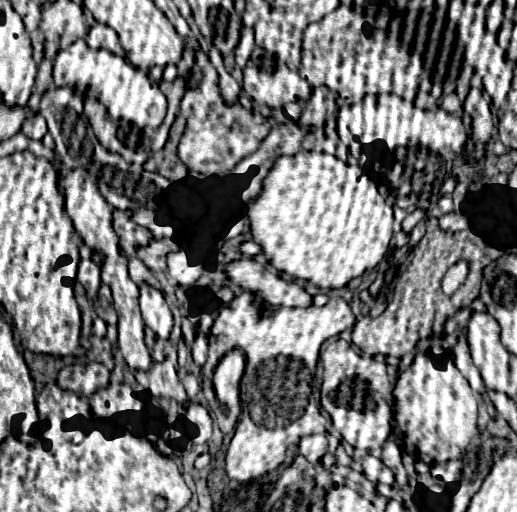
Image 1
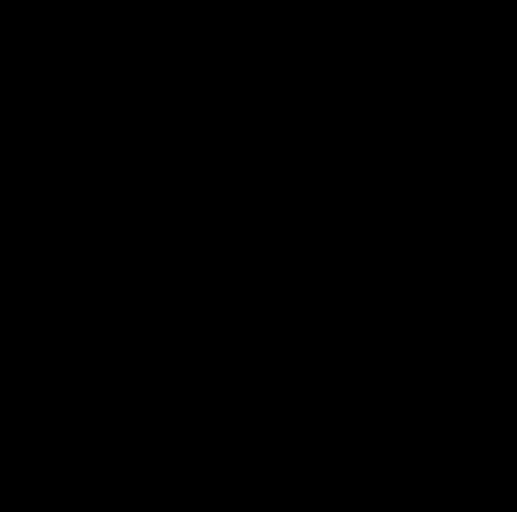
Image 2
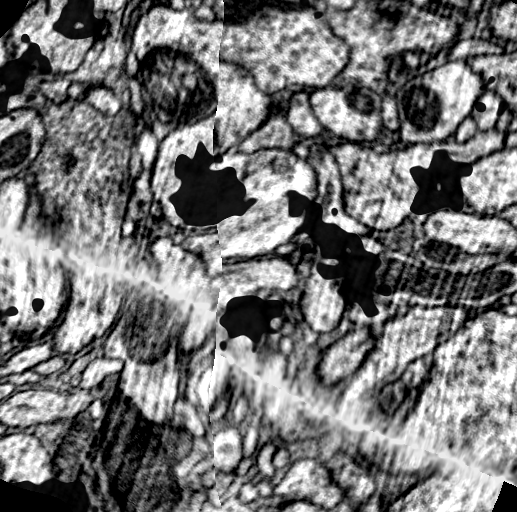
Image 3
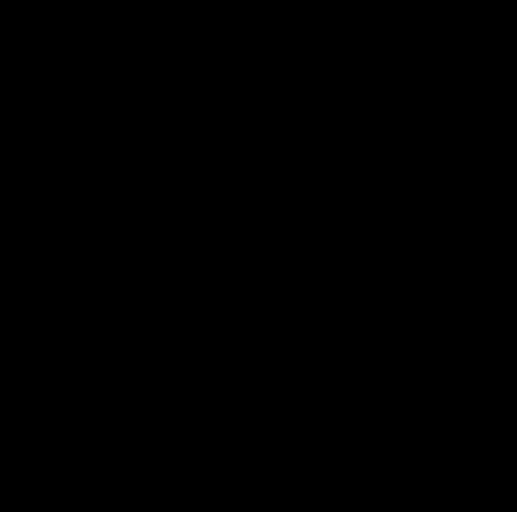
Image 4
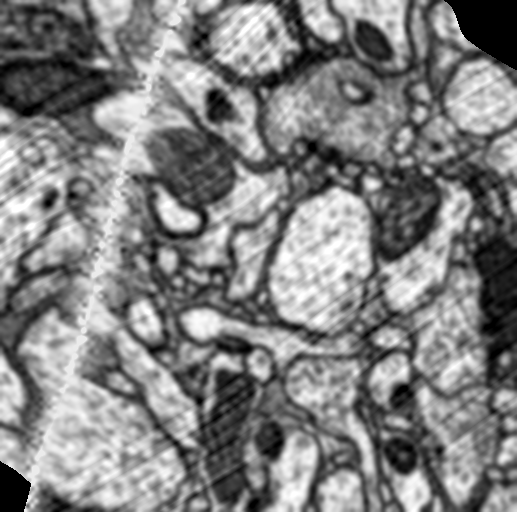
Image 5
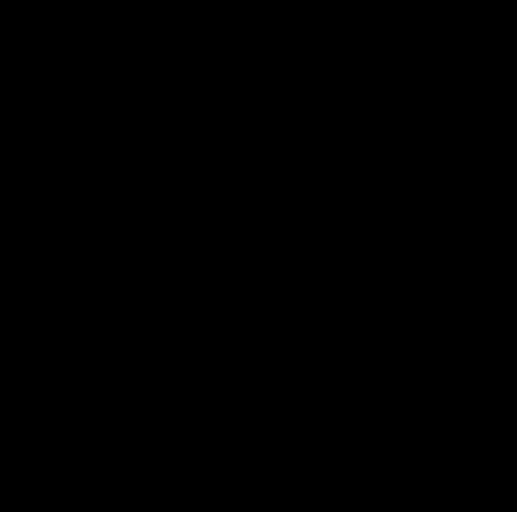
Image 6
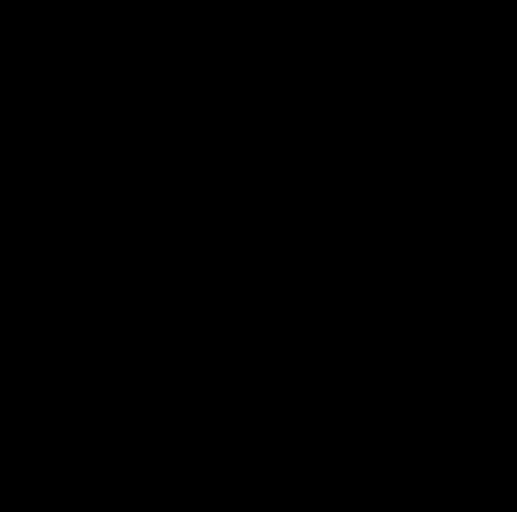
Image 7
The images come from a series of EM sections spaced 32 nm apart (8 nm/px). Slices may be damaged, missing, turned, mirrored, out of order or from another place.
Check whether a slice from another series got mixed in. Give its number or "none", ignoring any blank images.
none

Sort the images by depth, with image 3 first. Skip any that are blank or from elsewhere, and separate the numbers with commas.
3, 5, 1

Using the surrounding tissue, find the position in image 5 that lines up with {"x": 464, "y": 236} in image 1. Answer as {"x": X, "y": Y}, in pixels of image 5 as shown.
{"x": 396, "y": 121}

